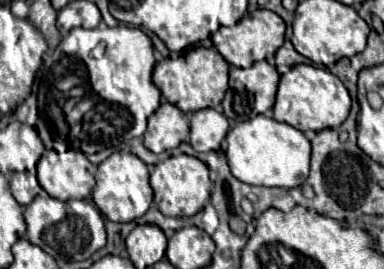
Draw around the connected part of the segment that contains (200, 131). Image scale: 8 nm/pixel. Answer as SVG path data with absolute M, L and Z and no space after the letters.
M204 108L192 114L190 118L190 146L196 152L210 152L222 146L222 140L228 134L228 120L224 114Z

